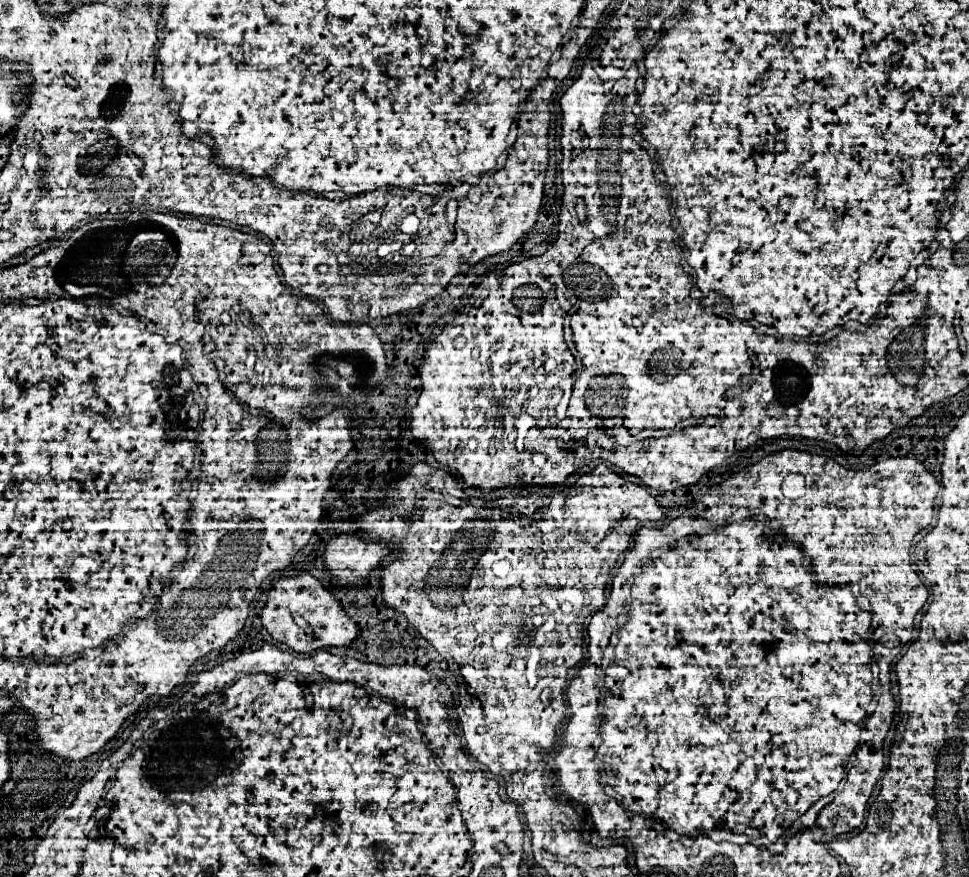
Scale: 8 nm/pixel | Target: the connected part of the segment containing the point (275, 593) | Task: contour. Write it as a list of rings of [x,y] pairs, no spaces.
[[[308,574],[282,578],[268,592],[268,602],[260,614],[268,634],[298,654],[310,654],[330,646],[348,646],[356,638],[356,624],[346,616],[336,598]]]

